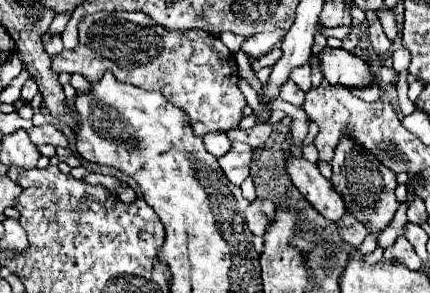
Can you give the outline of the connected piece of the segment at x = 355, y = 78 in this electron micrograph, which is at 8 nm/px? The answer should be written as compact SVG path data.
M326 47L320 55L320 69L332 85L338 83L348 89L364 89L372 83L370 65L344 49Z

